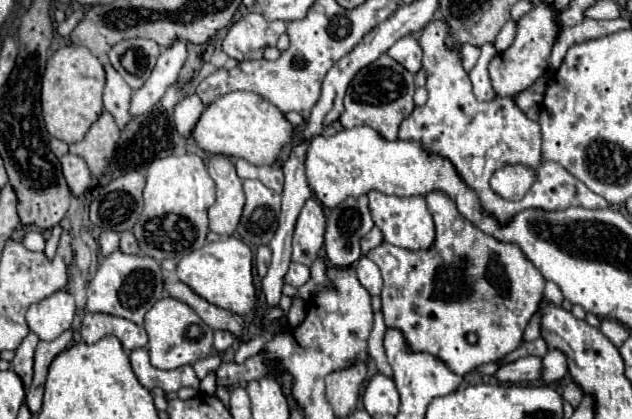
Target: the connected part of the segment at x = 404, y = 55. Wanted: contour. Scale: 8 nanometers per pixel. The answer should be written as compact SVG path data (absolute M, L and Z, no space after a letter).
M403 36L403 38L399 38L399 40L387 50L387 54L389 54L393 60L397 60L401 66L405 66L409 72L413 72L413 74L417 74L417 72L421 70L421 56L423 56L423 52L421 52L419 42L417 42L413 36Z

